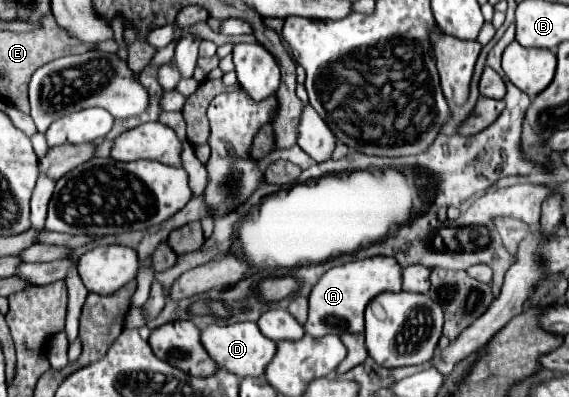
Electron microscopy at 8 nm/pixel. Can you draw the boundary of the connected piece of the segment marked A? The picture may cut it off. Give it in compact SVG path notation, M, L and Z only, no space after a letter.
M369 257L329 269L311 289L309 319L305 323L305 331L313 337L323 337L329 333L361 333L363 311L367 303L383 291L401 291L401 271L403 269L393 257Z

